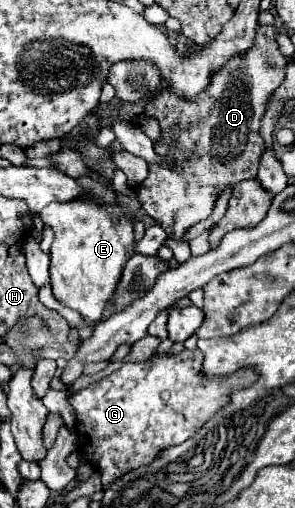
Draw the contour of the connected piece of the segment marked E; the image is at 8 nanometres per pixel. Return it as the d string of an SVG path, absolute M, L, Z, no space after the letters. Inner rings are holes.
M78 177L82 181L82 187L86 191L86 197L70 201L68 203L54 203L42 209L40 217L46 225L50 225L56 233L52 249L50 249L50 285L54 297L64 303L70 309L76 309L82 317L90 321L102 321L104 319L104 309L110 305L116 285L122 277L122 269L126 261L130 259L130 253L134 253L134 230L130 221L118 204L116 193L102 185L100 181L92 177ZM117 215L117 222L114 224L112 217Z

